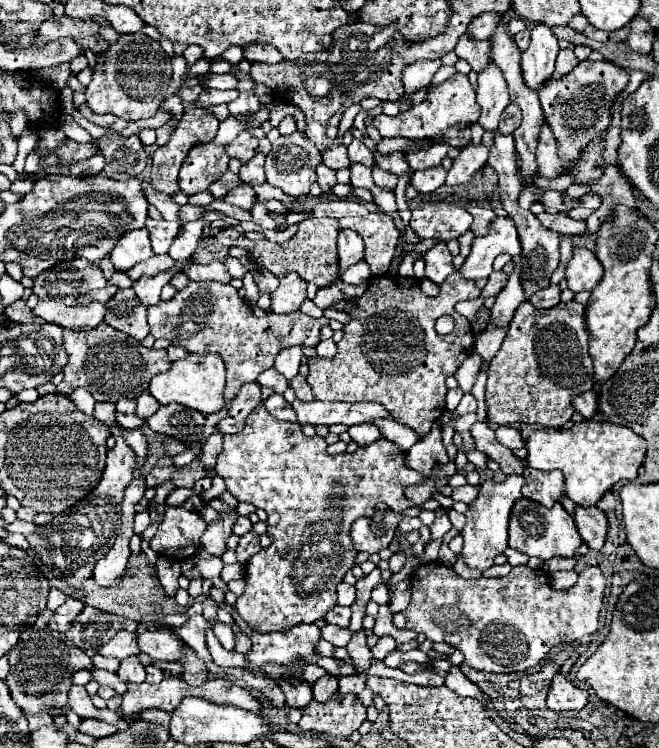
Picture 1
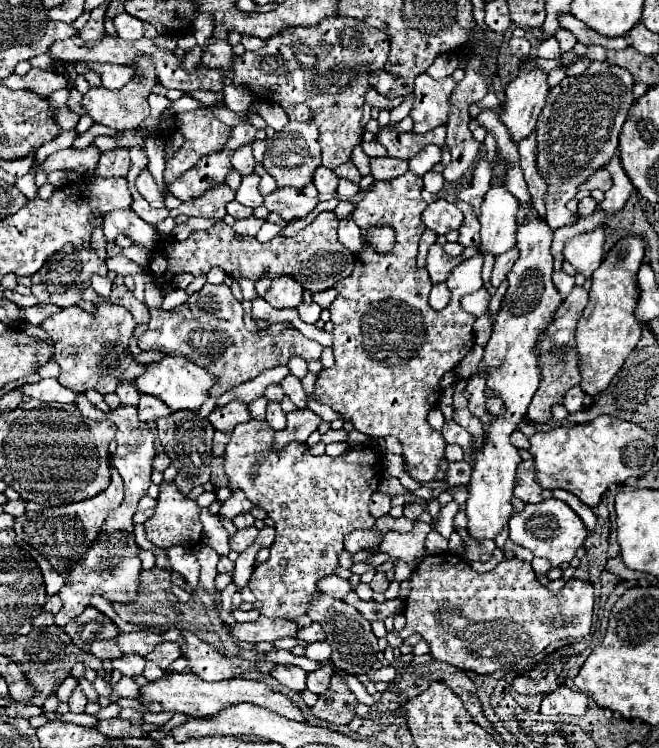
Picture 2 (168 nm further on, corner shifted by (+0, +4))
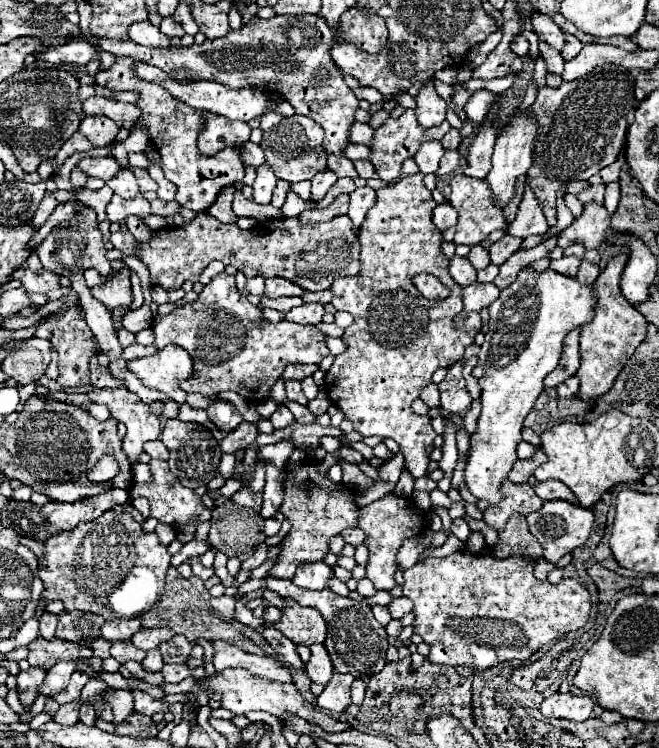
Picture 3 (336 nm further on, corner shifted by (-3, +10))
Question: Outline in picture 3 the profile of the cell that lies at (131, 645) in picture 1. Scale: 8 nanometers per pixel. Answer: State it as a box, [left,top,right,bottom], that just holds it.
[131,628,175,650]

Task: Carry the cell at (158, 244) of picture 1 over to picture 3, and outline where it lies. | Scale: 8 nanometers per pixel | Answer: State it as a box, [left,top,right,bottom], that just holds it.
[107,170,139,198]

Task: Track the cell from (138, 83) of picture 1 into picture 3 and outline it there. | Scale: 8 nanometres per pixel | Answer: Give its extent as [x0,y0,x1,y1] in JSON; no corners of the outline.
[83,96,141,128]

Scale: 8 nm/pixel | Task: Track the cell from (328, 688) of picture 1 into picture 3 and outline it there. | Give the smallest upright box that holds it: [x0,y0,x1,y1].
[305,644,333,684]

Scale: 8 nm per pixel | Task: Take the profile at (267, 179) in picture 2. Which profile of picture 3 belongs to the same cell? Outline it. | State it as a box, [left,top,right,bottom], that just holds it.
[271,180,289,208]

